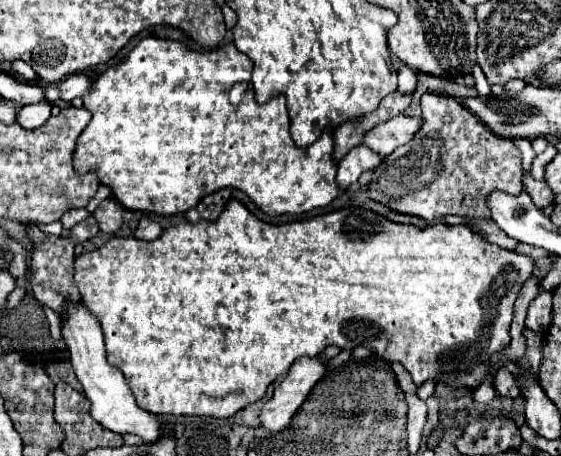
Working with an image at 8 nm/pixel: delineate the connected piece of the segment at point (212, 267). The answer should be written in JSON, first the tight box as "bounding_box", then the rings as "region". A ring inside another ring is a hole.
{"bounding_box":[74,198,534,418],"region":[[[232,198],[224,206],[222,214],[216,220],[198,220],[196,224],[182,222],[178,226],[166,228],[154,242],[142,242],[134,236],[122,238],[114,236],[104,246],[86,252],[74,262],[74,284],[80,290],[82,304],[88,312],[100,318],[100,326],[106,342],[106,360],[110,366],[118,368],[138,406],[152,414],[188,414],[188,416],[214,416],[228,418],[248,404],[256,402],[266,394],[266,388],[284,374],[296,358],[300,356],[320,356],[326,346],[338,346],[342,350],[352,350],[356,342],[370,352],[378,354],[386,362],[400,362],[412,376],[414,384],[420,386],[426,380],[442,380],[450,392],[474,390],[488,374],[488,360],[494,352],[502,352],[510,344],[510,322],[514,300],[522,284],[532,276],[534,264],[530,256],[518,254],[514,250],[500,248],[490,244],[484,236],[472,232],[466,224],[448,226],[448,224],[430,224],[418,228],[414,224],[398,224],[388,218],[366,210],[366,208],[342,208],[312,216],[306,220],[286,222],[286,224],[268,224],[256,218],[240,200]]]}

